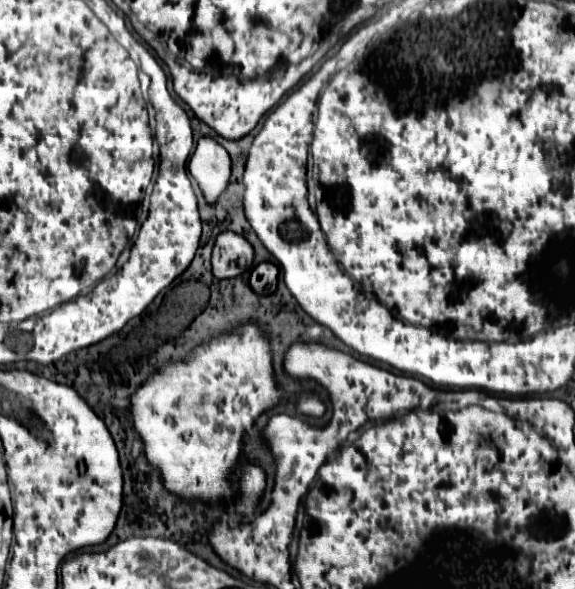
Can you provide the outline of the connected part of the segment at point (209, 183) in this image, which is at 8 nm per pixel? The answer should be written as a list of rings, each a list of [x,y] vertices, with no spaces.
[[[200,139],[196,151],[190,157],[188,169],[192,177],[198,181],[198,187],[208,205],[216,205],[222,193],[230,183],[230,157],[224,147],[220,147],[214,139]]]

